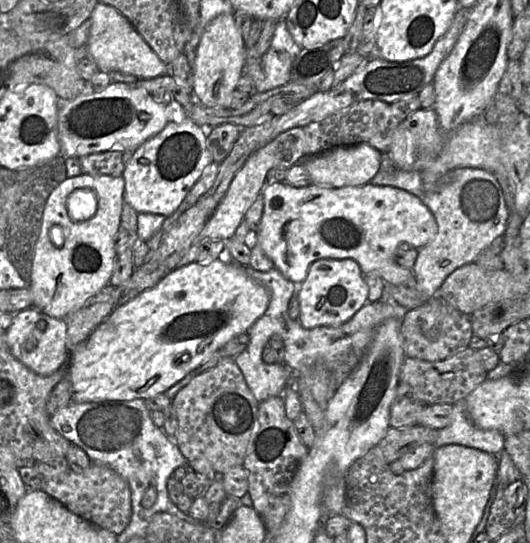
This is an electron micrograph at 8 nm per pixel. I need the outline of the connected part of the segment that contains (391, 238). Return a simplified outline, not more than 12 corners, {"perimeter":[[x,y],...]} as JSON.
{"perimeter":[[266,183],[253,240],[297,285],[353,259],[398,285],[438,232],[392,186]]}

